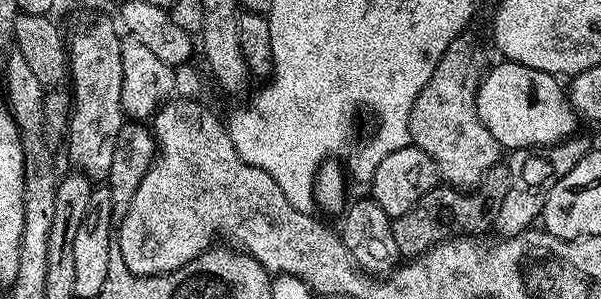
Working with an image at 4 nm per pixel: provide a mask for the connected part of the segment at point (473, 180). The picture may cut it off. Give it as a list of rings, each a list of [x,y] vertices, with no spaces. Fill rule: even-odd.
[[[468,37],[455,38],[450,48],[446,48],[442,60],[438,60],[438,68],[434,68],[434,76],[430,76],[410,112],[411,145],[426,152],[434,160],[437,175],[457,188],[479,186],[486,172],[502,158],[502,148],[490,136],[486,124],[482,124],[476,103],[476,90],[486,73],[488,58],[483,48]]]

